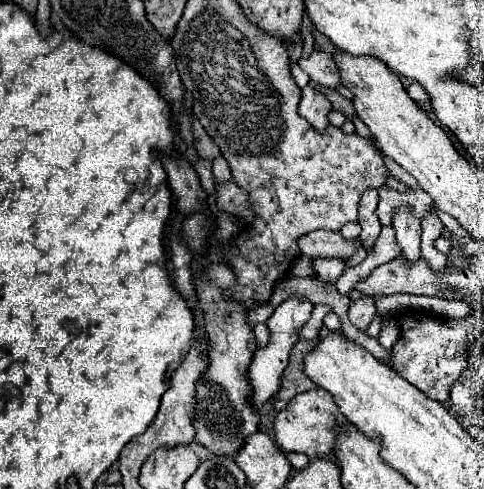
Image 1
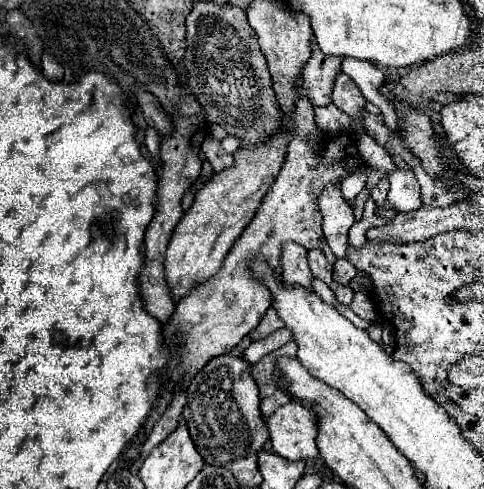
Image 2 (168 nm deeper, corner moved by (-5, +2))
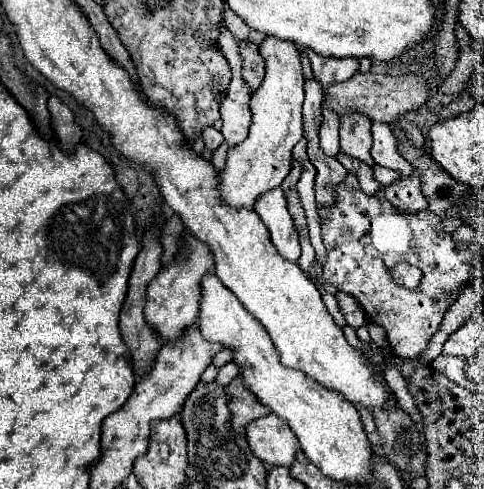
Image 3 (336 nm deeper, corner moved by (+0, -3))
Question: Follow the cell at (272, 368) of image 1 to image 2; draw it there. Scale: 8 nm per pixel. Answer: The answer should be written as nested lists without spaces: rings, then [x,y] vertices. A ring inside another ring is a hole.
[[[287,244],[287,248],[283,248],[283,282],[313,292],[311,280],[313,274],[307,266],[307,250],[299,248],[299,244]]]

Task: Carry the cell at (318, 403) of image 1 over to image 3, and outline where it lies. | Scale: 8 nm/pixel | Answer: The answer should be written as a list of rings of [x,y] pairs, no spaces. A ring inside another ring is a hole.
[[[274,413],[250,421],[250,425],[246,425],[246,441],[266,467],[290,467],[294,453],[300,449],[292,429],[280,417],[274,417]]]

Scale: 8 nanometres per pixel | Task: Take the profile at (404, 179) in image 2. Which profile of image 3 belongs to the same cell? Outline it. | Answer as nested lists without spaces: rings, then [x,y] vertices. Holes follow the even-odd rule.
[[[372,123],[372,157],[378,165],[398,169],[400,177],[412,173],[410,163],[400,155],[398,141],[386,123]]]

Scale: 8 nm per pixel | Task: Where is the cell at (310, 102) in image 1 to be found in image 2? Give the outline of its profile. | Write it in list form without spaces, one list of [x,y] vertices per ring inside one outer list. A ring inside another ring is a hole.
[[[311,38],[311,50],[313,54],[301,72],[301,86],[307,90],[307,96],[313,106],[327,106],[331,104],[331,84],[341,70],[343,58],[325,56],[319,50],[315,38]]]

